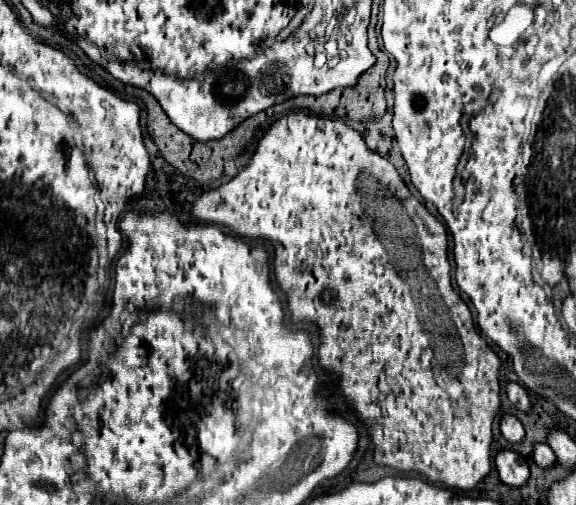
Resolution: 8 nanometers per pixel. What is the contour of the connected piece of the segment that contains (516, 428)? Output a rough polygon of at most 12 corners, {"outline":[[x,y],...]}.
{"outline":[[503,415],[501,433],[511,443],[525,437],[521,421]]}

